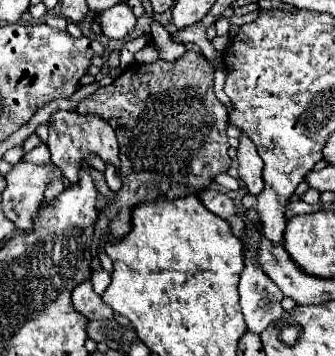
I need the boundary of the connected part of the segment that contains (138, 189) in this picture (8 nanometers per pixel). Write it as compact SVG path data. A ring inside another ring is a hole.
M184 52L176 62L150 62L150 64L132 64L128 66L110 86L98 88L92 96L84 98L78 106L78 114L92 114L106 120L118 138L120 144L120 178L122 190L116 192L116 204L120 204L118 212L112 212L108 206L104 214L110 220L110 238L122 238L130 232L132 210L144 202L156 202L158 198L176 200L198 190L208 188L216 174L228 172L230 156L228 156L228 112L222 102L212 92L214 70L202 58L200 52Z

